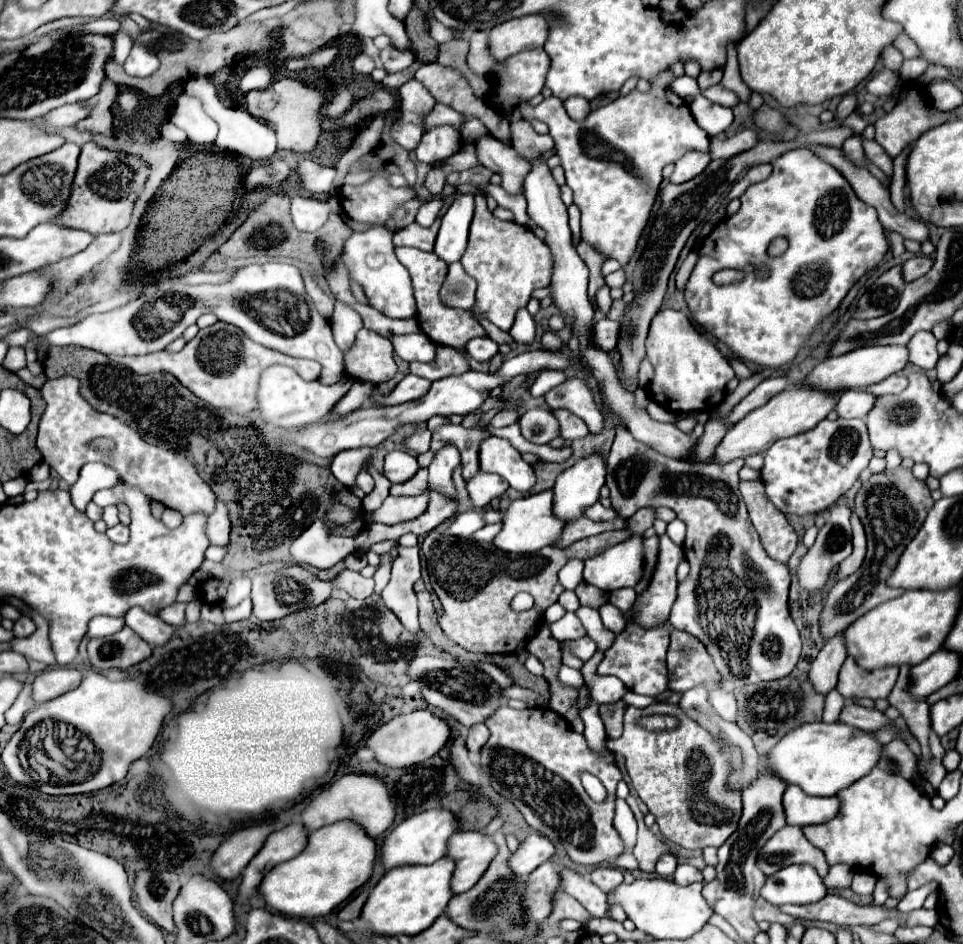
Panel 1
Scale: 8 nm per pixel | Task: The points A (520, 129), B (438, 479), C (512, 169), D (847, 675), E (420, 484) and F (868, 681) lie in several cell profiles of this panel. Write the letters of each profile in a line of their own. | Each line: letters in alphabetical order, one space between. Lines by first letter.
A
B
C
D F
E

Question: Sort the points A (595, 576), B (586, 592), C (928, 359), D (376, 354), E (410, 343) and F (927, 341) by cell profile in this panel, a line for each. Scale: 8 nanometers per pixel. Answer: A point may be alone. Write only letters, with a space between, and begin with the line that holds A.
A
B
C F
D
E

